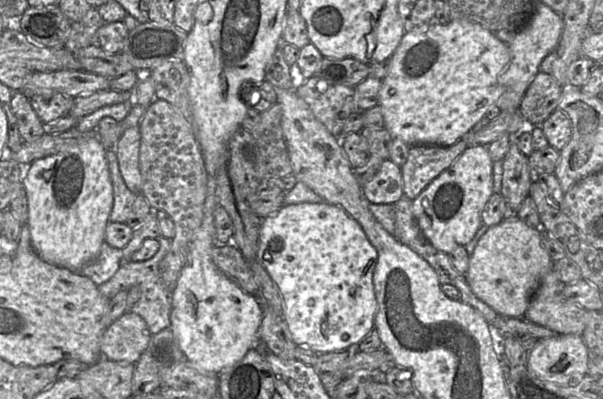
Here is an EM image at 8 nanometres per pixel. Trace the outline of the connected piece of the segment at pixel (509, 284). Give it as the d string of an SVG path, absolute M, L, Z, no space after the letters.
M517 215L504 218L488 228L469 258L469 266L465 274L469 287L481 301L503 316L523 317L542 278L552 269L553 261L542 245L541 231L542 228L527 225Z

